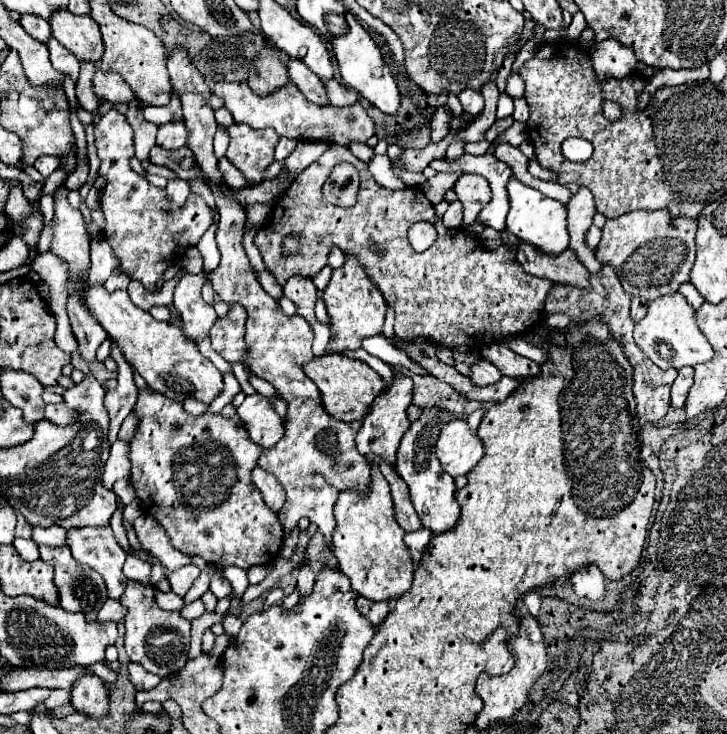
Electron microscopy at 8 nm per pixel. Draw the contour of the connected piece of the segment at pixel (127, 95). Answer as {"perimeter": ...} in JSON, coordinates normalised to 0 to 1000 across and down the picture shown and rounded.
{"perimeter":[[[132,93],[132,101],[127,106],[127,123],[135,134],[135,142],[176,142],[176,139],[190,139],[179,117],[165,106],[162,101],[146,101],[138,93]]]}

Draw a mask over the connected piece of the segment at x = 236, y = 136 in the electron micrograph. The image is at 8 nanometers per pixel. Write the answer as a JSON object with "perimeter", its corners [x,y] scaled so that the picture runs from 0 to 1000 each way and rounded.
{"perimeter":[[[322,169],[314,174],[316,199],[314,218],[352,251],[360,248],[360,234],[377,221],[377,202],[382,196],[382,183],[371,174],[349,177],[336,169]]]}

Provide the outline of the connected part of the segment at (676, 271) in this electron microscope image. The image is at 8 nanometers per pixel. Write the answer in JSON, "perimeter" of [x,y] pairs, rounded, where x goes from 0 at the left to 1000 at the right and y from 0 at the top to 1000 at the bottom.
{"perimeter":[[[916,286],[864,289],[853,297],[834,300],[828,327],[820,338],[820,351],[825,360],[845,362],[861,401],[883,403],[894,411],[908,403],[927,401],[935,387],[946,384],[957,349],[955,322],[957,300],[924,297]]]}

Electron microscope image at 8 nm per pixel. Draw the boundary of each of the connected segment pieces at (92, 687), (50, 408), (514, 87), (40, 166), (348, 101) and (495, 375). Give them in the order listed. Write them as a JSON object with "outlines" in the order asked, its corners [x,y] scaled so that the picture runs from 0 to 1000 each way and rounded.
{"outlines":[[[[129,921],[110,924],[99,940],[99,962],[124,978],[143,978],[149,973],[149,940],[143,929]]],[[[83,548],[83,550],[63,550],[63,553],[61,553],[61,569],[69,572],[69,575],[74,575],[74,578],[91,580],[91,578],[102,575],[105,564],[102,564],[102,559],[96,559],[88,548]]],[[[713,98],[699,104],[699,109],[696,109],[696,125],[704,134],[718,134],[721,131],[721,109],[713,104]]],[[[58,213],[58,215],[52,215],[52,221],[47,223],[47,229],[50,229],[61,243],[66,243],[66,240],[80,229],[80,215],[77,215],[77,213]]],[[[451,109],[446,114],[451,120],[451,134],[454,134],[457,144],[484,144],[492,139],[492,128],[484,120],[479,120],[462,109]]],[[[666,488],[655,490],[649,499],[649,507],[646,507],[646,518],[652,526],[677,526],[688,515],[691,515],[691,507]]]]}

